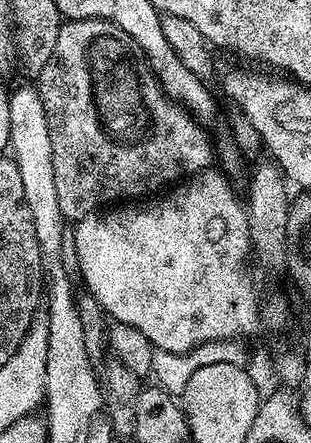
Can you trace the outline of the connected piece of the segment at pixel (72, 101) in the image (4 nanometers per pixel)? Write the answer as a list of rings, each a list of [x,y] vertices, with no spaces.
[[[97,17],[65,20],[58,31],[58,43],[38,75],[38,88],[50,129],[54,191],[65,222],[77,223],[113,203],[159,194],[213,164],[214,141],[208,138],[207,128],[168,96],[148,68],[142,50],[114,23]]]

